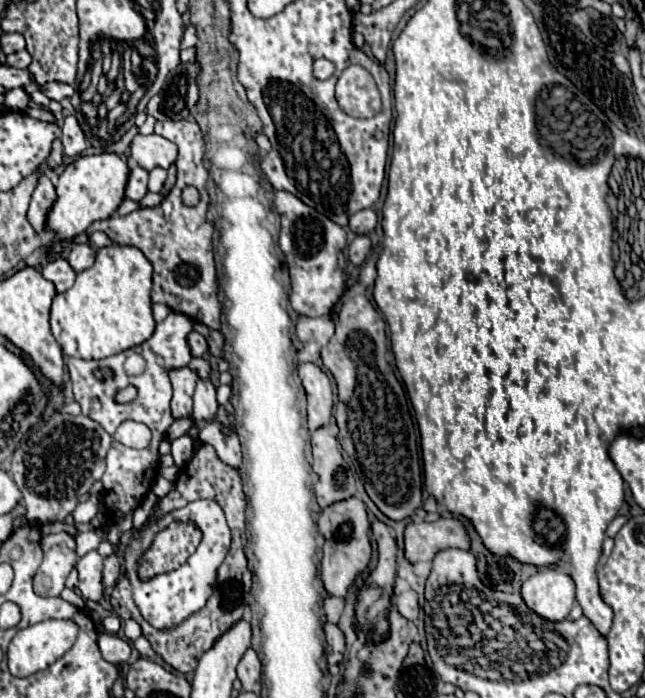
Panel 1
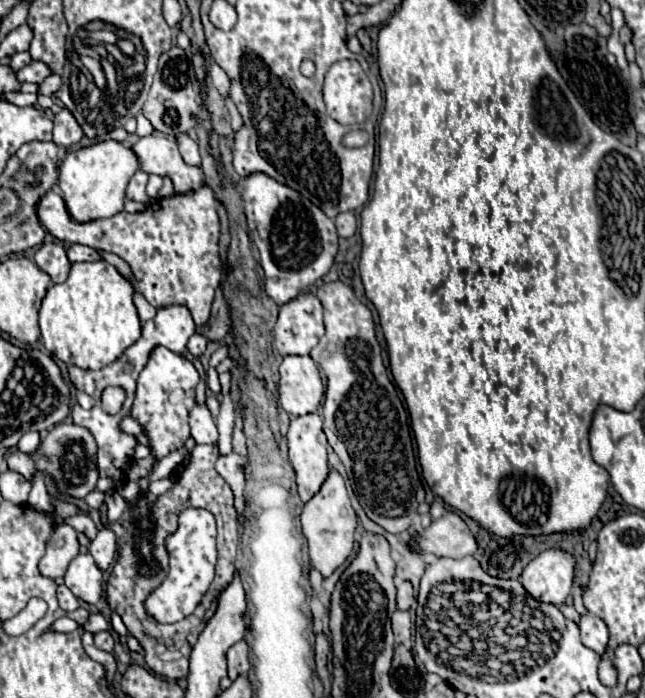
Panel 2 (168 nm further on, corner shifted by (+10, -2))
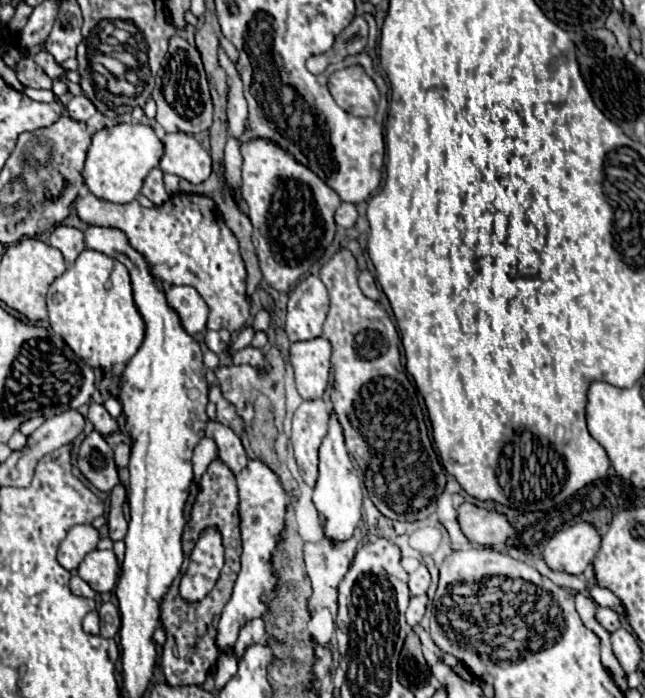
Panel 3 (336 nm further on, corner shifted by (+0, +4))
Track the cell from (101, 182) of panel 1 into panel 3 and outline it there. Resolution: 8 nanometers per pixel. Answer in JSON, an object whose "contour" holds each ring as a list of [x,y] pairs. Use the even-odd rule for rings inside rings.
{"contour":[[[116,124],[112,128],[102,128],[92,136],[92,144],[84,162],[84,184],[88,190],[100,198],[114,204],[128,204],[140,194],[142,182],[148,170],[156,168],[162,154],[162,142],[150,126],[144,124]]]}

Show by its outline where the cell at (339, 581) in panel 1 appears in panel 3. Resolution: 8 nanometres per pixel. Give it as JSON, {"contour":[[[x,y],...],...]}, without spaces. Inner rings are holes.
{"contour":[[[334,414],[330,418],[330,430],[320,446],[318,470],[320,470],[320,476],[314,488],[312,502],[324,520],[324,534],[332,542],[346,542],[354,536],[354,530],[362,520],[362,480],[358,478],[356,468],[352,466],[352,460],[346,452],[344,436]]]}

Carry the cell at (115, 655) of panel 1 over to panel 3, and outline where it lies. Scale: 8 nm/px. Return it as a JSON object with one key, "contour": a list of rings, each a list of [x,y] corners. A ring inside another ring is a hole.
{"contour":[[[104,602],[98,608],[100,614],[100,636],[102,638],[116,638],[118,630],[120,630],[120,614],[118,608],[110,602]]]}

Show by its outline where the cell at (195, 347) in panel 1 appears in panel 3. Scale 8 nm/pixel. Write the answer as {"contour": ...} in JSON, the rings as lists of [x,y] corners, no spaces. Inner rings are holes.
{"contour":[[[208,330],[204,336],[204,342],[212,352],[220,354],[230,346],[230,332],[228,330],[216,330],[216,332]]]}

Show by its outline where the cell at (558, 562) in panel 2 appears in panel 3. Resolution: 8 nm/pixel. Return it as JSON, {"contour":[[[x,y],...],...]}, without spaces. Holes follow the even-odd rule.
{"contour":[[[574,524],[566,530],[556,532],[544,552],[542,558],[550,570],[568,572],[572,576],[580,576],[586,566],[594,560],[600,548],[600,536],[590,524]]]}

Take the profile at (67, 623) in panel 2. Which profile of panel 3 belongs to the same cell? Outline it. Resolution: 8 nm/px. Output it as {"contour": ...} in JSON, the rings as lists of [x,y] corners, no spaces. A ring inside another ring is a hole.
{"contour":[[[96,610],[88,612],[88,614],[84,616],[84,620],[82,620],[82,628],[84,628],[84,632],[88,632],[88,634],[98,634],[98,622],[100,622],[98,612],[96,612]]]}

